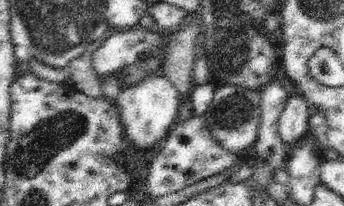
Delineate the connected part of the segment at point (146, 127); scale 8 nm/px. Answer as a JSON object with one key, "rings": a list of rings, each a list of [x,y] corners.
{"rings":[[[159,72],[147,76],[135,86],[121,86],[121,92],[117,94],[117,104],[129,142],[139,150],[155,150],[161,146],[171,130],[171,124],[175,124],[177,120],[177,106],[181,104],[181,96],[179,90],[175,90],[175,86],[169,82],[169,78]]]}

